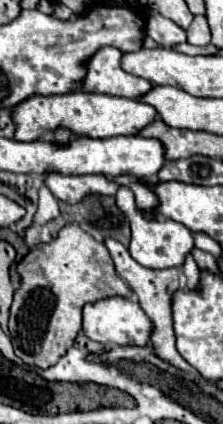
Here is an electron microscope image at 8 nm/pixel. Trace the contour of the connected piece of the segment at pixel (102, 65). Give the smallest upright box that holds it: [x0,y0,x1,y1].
[82,48,152,98]

